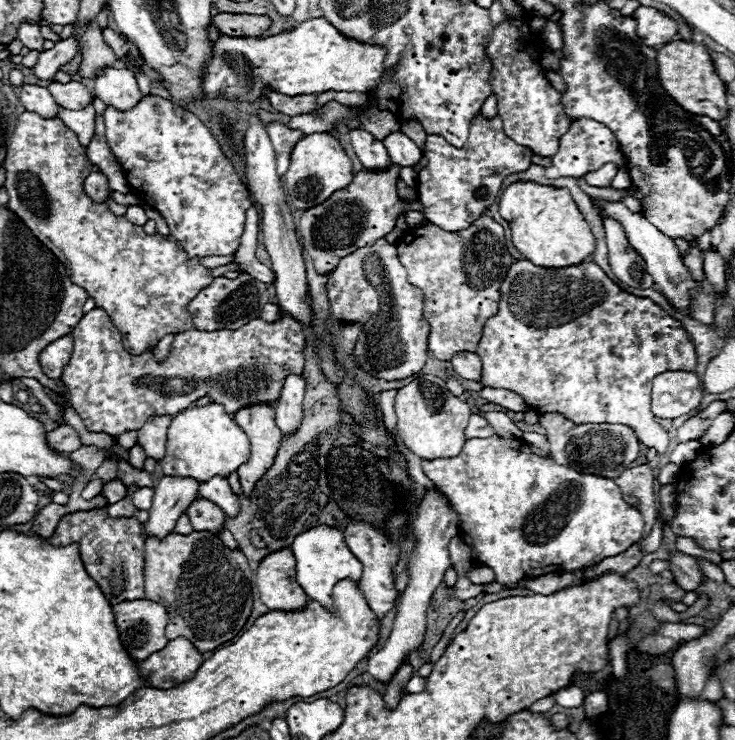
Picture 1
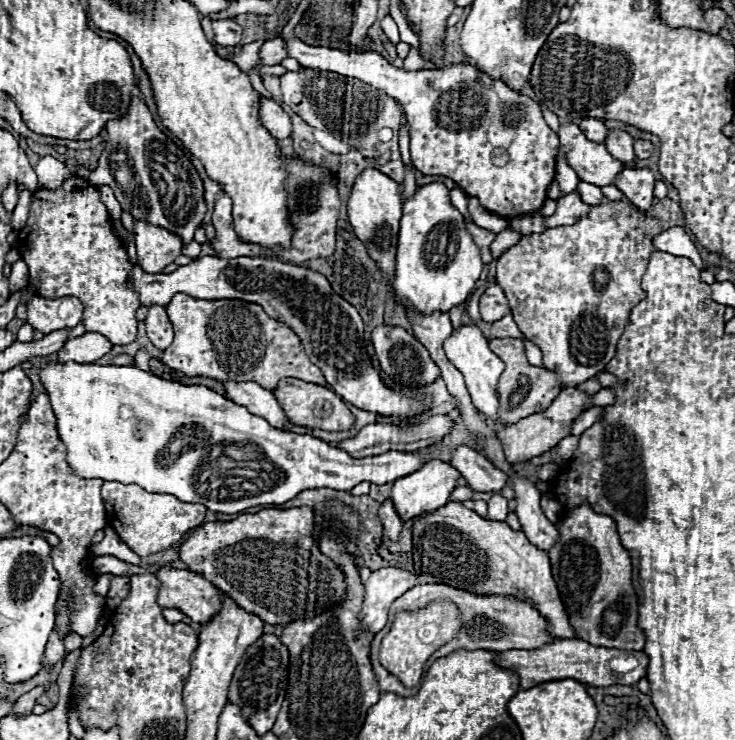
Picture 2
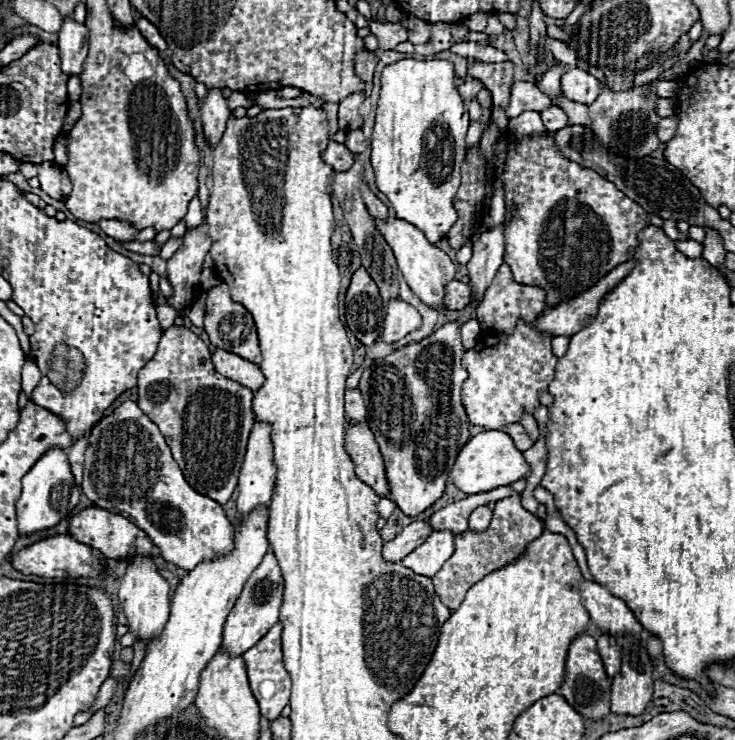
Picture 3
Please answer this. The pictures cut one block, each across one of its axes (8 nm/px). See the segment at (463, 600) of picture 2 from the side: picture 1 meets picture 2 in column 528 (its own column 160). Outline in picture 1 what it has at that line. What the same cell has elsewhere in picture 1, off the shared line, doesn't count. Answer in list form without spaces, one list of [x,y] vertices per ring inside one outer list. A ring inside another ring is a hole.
[[[126,600],[112,606],[120,642],[132,660],[142,662],[168,644],[164,628],[168,614],[162,604],[150,600]]]

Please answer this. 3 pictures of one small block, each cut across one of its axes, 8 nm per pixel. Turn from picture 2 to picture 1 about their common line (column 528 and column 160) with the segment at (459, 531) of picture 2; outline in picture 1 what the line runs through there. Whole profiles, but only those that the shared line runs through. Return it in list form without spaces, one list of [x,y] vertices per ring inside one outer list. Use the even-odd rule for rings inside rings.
[[[208,532],[188,536],[170,534],[164,540],[148,538],[144,564],[144,598],[162,604],[168,612],[166,638],[188,638],[202,654],[232,640],[252,612],[254,572],[242,550],[230,550]]]

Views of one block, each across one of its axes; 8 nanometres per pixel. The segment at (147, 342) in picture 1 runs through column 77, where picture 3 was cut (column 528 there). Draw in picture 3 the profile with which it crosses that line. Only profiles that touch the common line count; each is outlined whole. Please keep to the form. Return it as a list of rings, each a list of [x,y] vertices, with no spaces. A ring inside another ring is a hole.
[[[544,130],[542,134],[518,140],[514,134],[502,132],[488,164],[484,164],[480,146],[468,150],[462,164],[462,184],[454,198],[458,220],[444,236],[450,248],[460,250],[470,238],[470,210],[478,210],[472,212],[472,222],[476,222],[484,200],[490,200],[490,190],[502,188],[504,198],[510,196],[510,200],[504,200],[506,208],[514,206],[504,236],[504,262],[512,268],[516,282],[546,290],[548,308],[574,298],[612,268],[626,262],[630,248],[638,246],[636,234],[648,226],[644,208],[618,192],[614,184],[602,180],[594,170],[568,160],[558,150],[554,134]]]

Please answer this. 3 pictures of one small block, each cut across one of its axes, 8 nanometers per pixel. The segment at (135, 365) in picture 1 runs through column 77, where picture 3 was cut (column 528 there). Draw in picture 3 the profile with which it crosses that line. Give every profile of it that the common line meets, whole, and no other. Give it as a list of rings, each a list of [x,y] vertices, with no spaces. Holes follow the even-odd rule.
[[[522,320],[508,336],[492,332],[480,336],[480,342],[476,342],[476,346],[462,358],[462,364],[468,370],[468,380],[462,386],[462,404],[470,424],[496,430],[518,422],[522,412],[534,412],[534,408],[540,404],[538,392],[548,388],[558,362],[558,358],[552,354],[550,342],[550,336],[534,332],[534,326]]]

